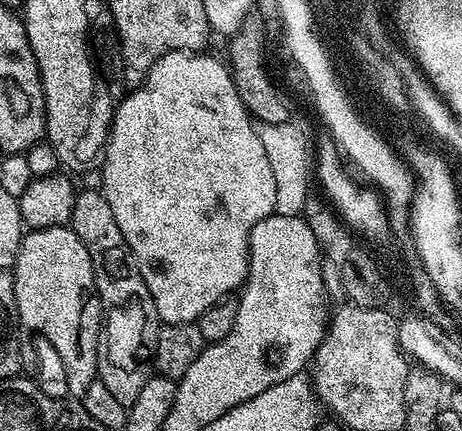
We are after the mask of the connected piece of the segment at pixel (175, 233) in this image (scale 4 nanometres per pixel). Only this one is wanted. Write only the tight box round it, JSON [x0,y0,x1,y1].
[99,50,276,323]

